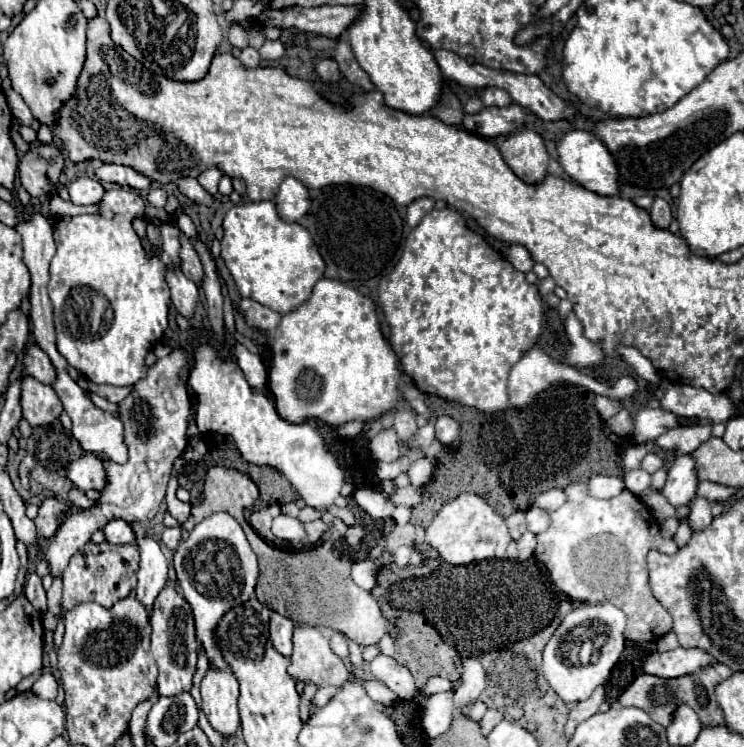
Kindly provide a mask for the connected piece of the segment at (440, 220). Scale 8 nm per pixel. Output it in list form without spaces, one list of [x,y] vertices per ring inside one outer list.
[[[443,208],[443,210],[431,210],[423,220],[421,224],[407,236],[407,242],[405,242],[405,250],[403,250],[403,256],[399,260],[399,264],[395,266],[395,270],[385,276],[381,282],[379,282],[379,288],[377,288],[377,294],[379,294],[379,306],[385,314],[385,320],[391,328],[391,344],[397,352],[397,356],[401,358],[401,364],[403,364],[403,370],[407,376],[411,376],[411,380],[415,382],[415,386],[419,390],[423,390],[425,394],[433,394],[433,396],[441,396],[445,400],[453,400],[457,404],[463,404],[463,406],[471,406],[471,408],[477,408],[485,414],[491,414],[491,412],[501,412],[509,406],[509,396],[507,396],[507,378],[509,378],[509,370],[513,368],[513,364],[519,360],[519,356],[523,356],[523,352],[527,348],[531,348],[531,344],[535,344],[537,336],[541,334],[539,332],[539,314],[541,314],[541,320],[543,320],[543,306],[541,306],[541,296],[537,292],[537,286],[531,286],[527,284],[525,280],[525,274],[521,272],[515,272],[515,268],[511,268],[511,264],[507,260],[503,260],[479,234],[475,234],[473,230],[469,230],[465,226],[465,220],[463,216],[453,210],[453,208]]]

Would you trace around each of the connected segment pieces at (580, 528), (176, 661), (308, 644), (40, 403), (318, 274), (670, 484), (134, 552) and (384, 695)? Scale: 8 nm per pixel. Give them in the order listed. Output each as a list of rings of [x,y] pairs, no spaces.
[[[575,482],[563,488],[563,492],[567,500],[561,508],[547,510],[551,522],[545,532],[537,534],[537,548],[535,548],[535,558],[547,568],[551,582],[557,586],[559,592],[563,592],[571,600],[577,600],[577,602],[611,600],[611,604],[623,608],[623,612],[627,612],[627,618],[629,618],[627,630],[625,630],[625,636],[629,640],[635,640],[641,644],[641,642],[649,642],[649,640],[665,636],[671,630],[671,616],[649,590],[645,556],[649,550],[675,554],[679,550],[677,544],[671,538],[663,538],[659,534],[659,526],[651,510],[629,490],[623,490],[615,498],[601,500],[589,494],[589,488],[585,482]]]
[[[165,586],[159,596],[155,598],[151,610],[151,652],[159,666],[157,690],[159,696],[177,696],[183,692],[191,692],[193,688],[193,674],[197,670],[197,638],[195,638],[195,624],[193,612],[189,602],[171,586]]]
[[[297,626],[293,634],[293,656],[287,668],[289,676],[303,684],[339,686],[353,674],[343,660],[329,648],[329,638],[317,628]]]
[[[23,376],[19,400],[23,418],[27,418],[31,426],[47,426],[63,412],[63,406],[59,404],[59,398],[55,396],[53,388],[41,384],[33,376]]]
[[[271,200],[233,206],[223,220],[223,230],[221,258],[243,298],[257,300],[283,314],[287,308],[303,304],[307,292],[311,292],[311,284],[323,278],[325,262],[311,240],[311,234],[297,222],[285,222]]]
[[[679,454],[673,466],[669,468],[663,494],[671,506],[683,506],[695,498],[697,484],[699,478],[697,478],[693,454]]]
[[[87,542],[79,552],[73,554],[69,566],[63,572],[63,610],[71,610],[81,602],[97,602],[111,608],[115,600],[121,600],[137,586],[139,550],[135,544],[93,544]]]
[[[367,680],[363,686],[365,686],[365,690],[369,692],[369,696],[371,696],[373,702],[379,702],[379,704],[383,704],[383,706],[391,706],[393,702],[397,702],[397,696],[395,696],[387,686],[383,686],[383,684],[377,682],[377,680]]]

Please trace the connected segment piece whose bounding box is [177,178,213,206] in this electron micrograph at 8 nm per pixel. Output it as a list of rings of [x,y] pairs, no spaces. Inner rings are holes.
[[[181,178],[181,180],[177,182],[177,188],[179,188],[179,192],[181,192],[183,196],[191,198],[193,202],[207,204],[207,206],[213,202],[213,196],[211,196],[209,192],[205,192],[205,190],[197,184],[195,178]]]

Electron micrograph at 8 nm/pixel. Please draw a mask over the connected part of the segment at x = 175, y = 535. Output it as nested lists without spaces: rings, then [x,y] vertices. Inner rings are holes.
[[[165,528],[163,534],[161,534],[161,542],[169,548],[169,550],[175,550],[181,542],[181,528]]]

